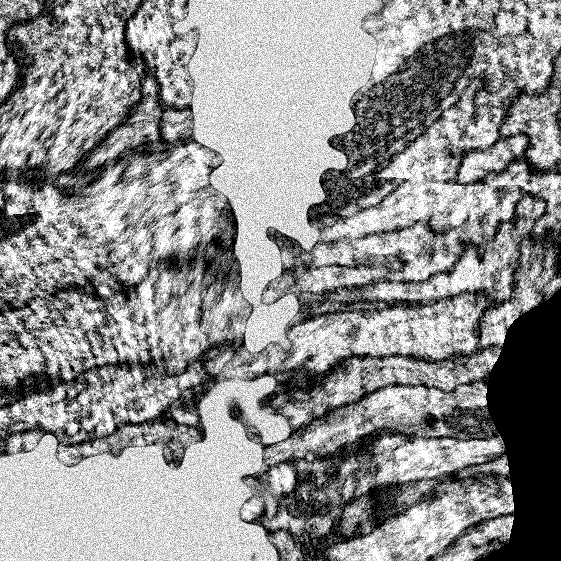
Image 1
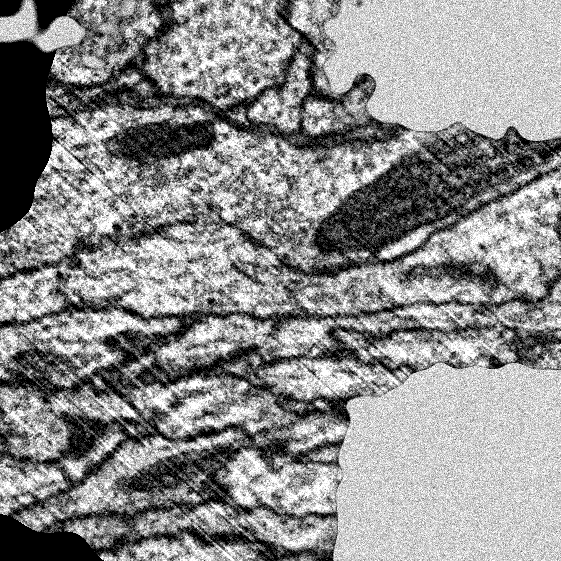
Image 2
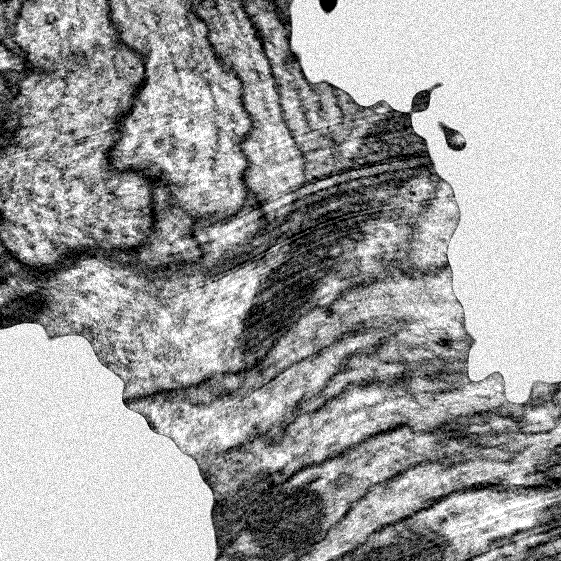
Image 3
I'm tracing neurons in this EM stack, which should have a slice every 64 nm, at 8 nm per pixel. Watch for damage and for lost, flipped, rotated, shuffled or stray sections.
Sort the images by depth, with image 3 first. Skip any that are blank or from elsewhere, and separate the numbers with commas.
3, 1, 2

